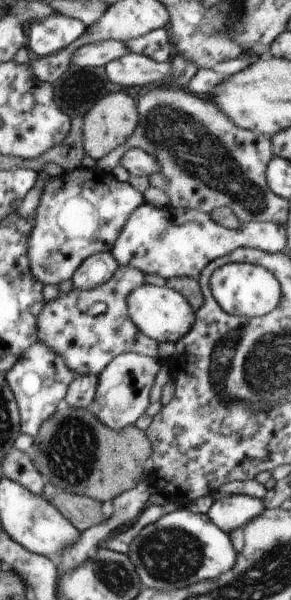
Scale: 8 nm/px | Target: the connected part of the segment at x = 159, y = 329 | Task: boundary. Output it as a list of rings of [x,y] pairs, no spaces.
[[[141,284],[139,287],[135,287],[126,301],[130,320],[147,337],[154,338],[158,343],[168,342],[175,344],[194,327],[194,325],[191,325],[193,323],[193,308],[182,294],[169,289],[166,285]]]

